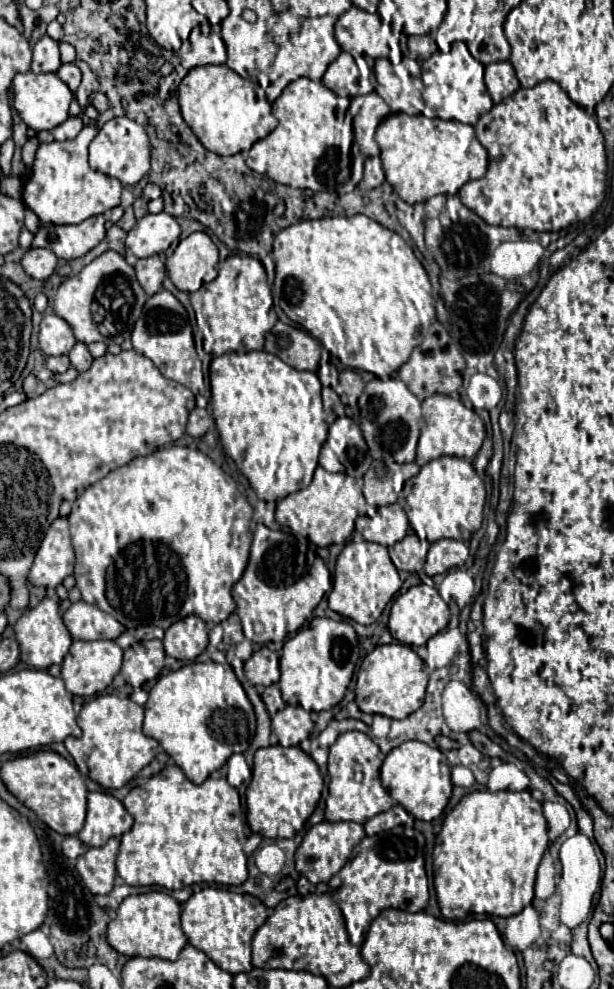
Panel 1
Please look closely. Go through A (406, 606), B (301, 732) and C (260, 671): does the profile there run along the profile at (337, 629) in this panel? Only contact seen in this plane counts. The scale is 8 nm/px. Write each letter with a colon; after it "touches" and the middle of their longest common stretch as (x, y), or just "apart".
A: apart
B: touches (301, 707)
C: touches (279, 667)

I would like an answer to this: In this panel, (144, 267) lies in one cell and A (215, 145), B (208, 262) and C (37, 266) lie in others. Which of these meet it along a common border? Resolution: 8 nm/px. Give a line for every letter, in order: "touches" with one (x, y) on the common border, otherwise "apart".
A: apart
B: touches (165, 266)
C: apart

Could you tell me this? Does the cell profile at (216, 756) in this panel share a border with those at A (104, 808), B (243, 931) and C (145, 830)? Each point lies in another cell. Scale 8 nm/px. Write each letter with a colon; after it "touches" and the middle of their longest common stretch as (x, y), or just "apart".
A: apart
B: apart
C: touches (188, 777)

